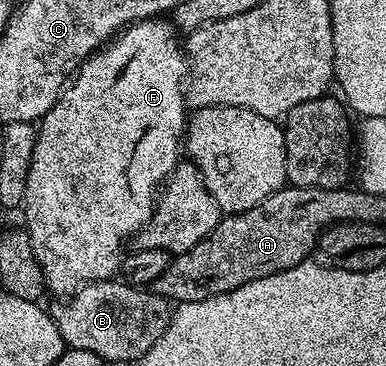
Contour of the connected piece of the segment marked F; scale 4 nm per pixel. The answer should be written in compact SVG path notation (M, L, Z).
M153 17L140 20L125 28L119 35L104 44L96 54L92 55L80 66L74 78L64 88L59 101L39 120L36 133L36 145L33 159L29 167L29 177L26 183L22 213L28 232L28 244L44 275L44 285L49 292L60 295L56 297L71 297L81 291L87 283L101 283L103 279L111 279L121 270L122 260L126 254L124 242L131 240L137 231L147 225L156 206L158 192L163 188L167 178L175 170L182 159L182 140L186 135L186 80L190 75L190 63L186 58L185 48L178 41L177 28L165 18Z

